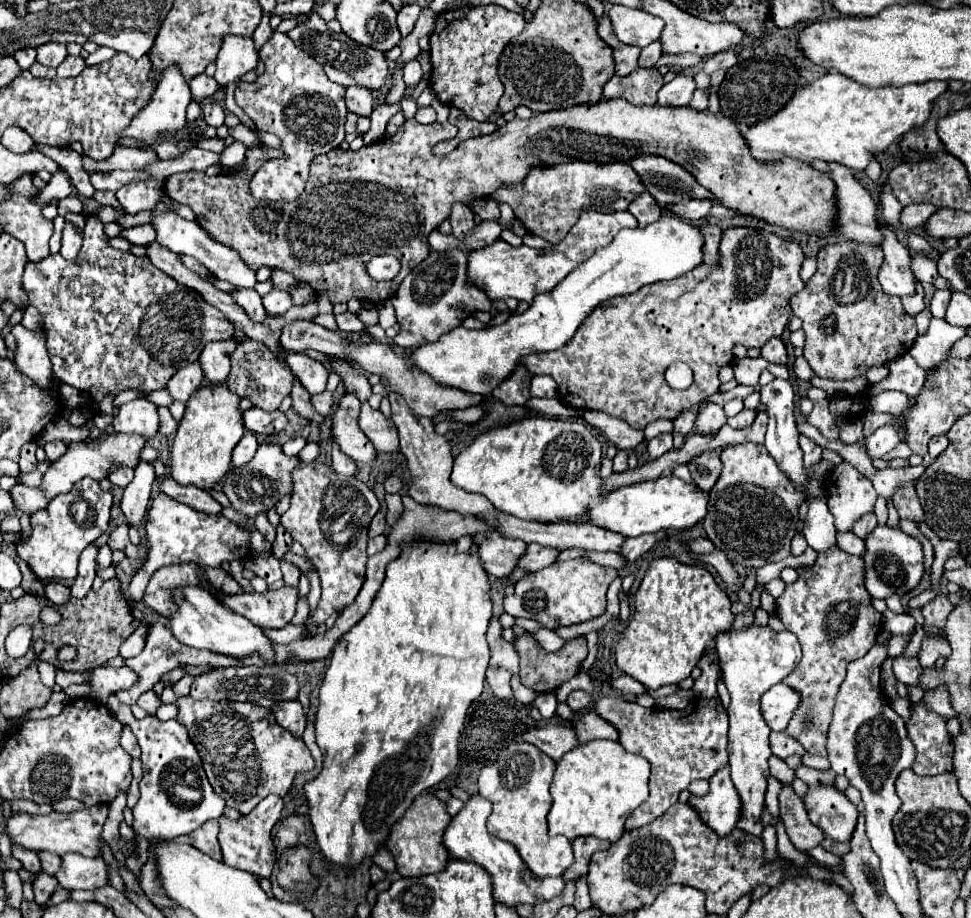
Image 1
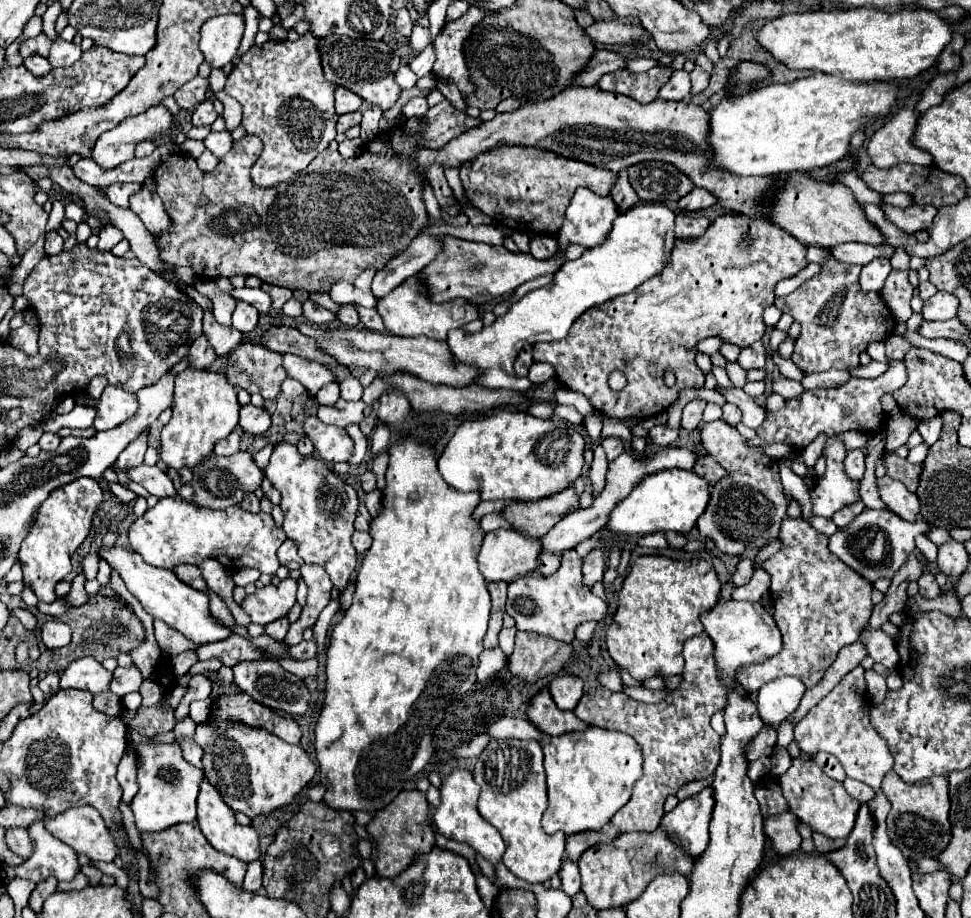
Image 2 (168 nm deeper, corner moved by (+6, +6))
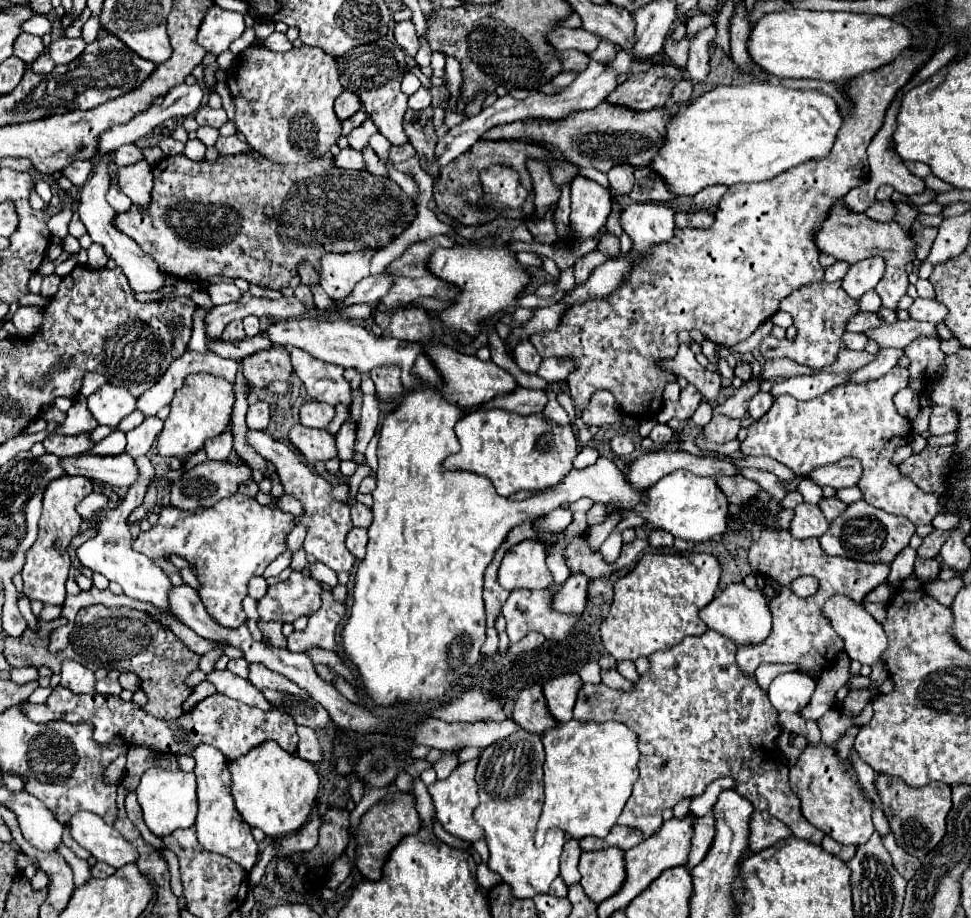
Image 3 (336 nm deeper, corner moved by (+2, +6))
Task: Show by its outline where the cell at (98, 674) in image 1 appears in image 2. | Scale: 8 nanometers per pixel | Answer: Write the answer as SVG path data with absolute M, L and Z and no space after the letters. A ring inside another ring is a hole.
M83 657L71 663L61 675L61 689L85 689L95 693L103 693L109 689L113 681L113 673L107 671L97 659Z

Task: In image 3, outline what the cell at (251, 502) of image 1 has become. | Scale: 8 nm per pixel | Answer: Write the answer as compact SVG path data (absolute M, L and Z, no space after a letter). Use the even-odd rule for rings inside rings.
M207 461L207 463L199 463L193 469L185 471L185 475L175 481L171 485L171 497L169 497L169 505L175 509L183 509L183 511L195 511L199 507L211 507L217 501L231 497L237 493L237 487L241 483L245 483L247 479L251 479L251 469L233 461Z

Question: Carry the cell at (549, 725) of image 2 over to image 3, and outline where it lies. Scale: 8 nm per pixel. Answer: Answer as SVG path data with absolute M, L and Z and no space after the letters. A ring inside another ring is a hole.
M531 685L519 691L513 707L513 721L519 727L527 729L529 733L537 733L537 735L557 725L557 721L547 711L541 685Z

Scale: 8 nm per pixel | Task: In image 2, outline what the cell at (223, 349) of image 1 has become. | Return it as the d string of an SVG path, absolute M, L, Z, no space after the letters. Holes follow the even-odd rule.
M205 311L205 317L203 317L203 335L207 335L207 341L211 343L211 347L219 357L229 355L243 341L243 335L237 329L219 325L213 313L209 311Z

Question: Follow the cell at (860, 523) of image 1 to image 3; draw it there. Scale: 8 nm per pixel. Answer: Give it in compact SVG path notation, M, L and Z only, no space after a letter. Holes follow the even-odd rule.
M823 497L819 501L819 509L823 511L827 521L833 521L839 513L843 513L847 509L847 505L843 501L839 501L839 497Z

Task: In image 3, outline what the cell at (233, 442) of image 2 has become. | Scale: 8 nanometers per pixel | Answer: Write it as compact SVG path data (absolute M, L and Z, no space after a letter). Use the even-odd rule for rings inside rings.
M223 431L223 435L209 439L209 443L203 447L207 453L207 459L225 461L233 451L233 435L229 431Z

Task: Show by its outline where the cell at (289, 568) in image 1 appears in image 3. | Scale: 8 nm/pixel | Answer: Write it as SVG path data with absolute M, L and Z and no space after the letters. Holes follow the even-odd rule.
M297 523L297 525L293 527L293 531L287 535L287 547L289 547L293 553L299 551L299 549L303 547L303 539L305 539L305 535L307 535L307 529L301 527L301 523Z

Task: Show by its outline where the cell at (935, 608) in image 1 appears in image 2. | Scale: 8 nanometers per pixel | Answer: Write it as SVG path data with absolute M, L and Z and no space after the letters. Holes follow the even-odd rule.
M923 573L917 579L917 583L919 583L919 595L923 595L925 599L937 599L941 595L941 589L931 573Z

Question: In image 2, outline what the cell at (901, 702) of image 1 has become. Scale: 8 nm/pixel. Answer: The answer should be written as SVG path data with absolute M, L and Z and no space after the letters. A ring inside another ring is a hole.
M867 671L867 689L869 689L869 695L871 695L871 701L877 705L877 703L883 703L883 699L887 697L887 683L885 683L885 675L879 675L875 671Z

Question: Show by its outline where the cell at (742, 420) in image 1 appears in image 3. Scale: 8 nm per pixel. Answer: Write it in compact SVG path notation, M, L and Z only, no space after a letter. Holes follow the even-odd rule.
M749 379L745 381L735 395L731 395L723 405L715 405L713 407L713 415L727 415L733 419L741 419L747 413L747 405L751 401L751 397L759 391L759 379Z

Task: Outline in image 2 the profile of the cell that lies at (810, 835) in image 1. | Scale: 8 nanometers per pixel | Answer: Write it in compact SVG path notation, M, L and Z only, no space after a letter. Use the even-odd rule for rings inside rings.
M785 811L781 815L765 819L765 833L773 841L773 847L781 855L789 855L799 851L801 835L797 831L799 819L793 811Z

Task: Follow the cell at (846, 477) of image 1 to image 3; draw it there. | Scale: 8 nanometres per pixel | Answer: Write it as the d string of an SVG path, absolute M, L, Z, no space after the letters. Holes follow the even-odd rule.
M897 365L871 383L845 383L811 401L779 395L773 407L747 427L747 437L741 441L739 451L743 455L769 455L799 476L809 473L805 471L808 467L812 470L843 457L859 455L857 459L863 463L863 475L857 487L863 493L863 501L887 513L903 515L913 525L931 525L933 517L947 505L947 499L921 491L909 477L899 473L899 467L891 459L899 447L909 443L911 435L909 421L901 417L893 405L893 395L907 387L907 381L907 369Z

